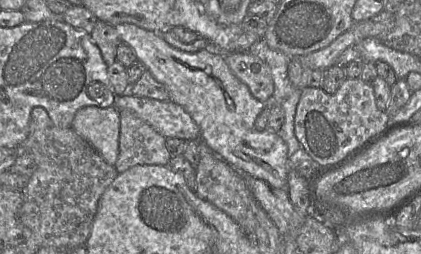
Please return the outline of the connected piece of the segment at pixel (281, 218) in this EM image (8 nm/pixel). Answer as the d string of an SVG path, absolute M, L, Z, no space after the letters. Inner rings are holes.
M243 175L243 177L255 200L274 222L281 236L287 233L294 212L288 190L274 188L252 176Z

